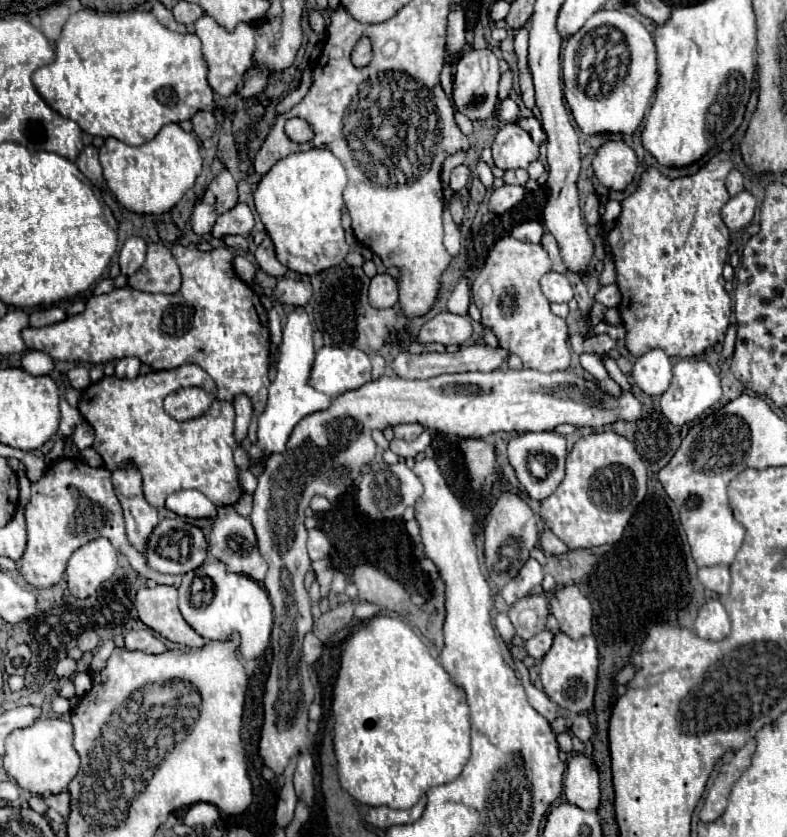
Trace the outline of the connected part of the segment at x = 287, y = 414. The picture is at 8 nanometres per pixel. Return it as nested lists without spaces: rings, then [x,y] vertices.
[[[297,306],[293,308],[293,312],[287,314],[287,324],[283,328],[283,344],[279,348],[279,358],[277,358],[277,376],[269,386],[269,400],[267,406],[263,410],[263,414],[259,416],[259,440],[257,444],[251,446],[249,456],[253,458],[253,466],[251,472],[255,476],[259,476],[263,472],[263,468],[259,466],[259,460],[263,456],[269,456],[273,452],[283,452],[287,438],[291,434],[291,430],[295,428],[295,424],[313,412],[325,410],[331,404],[331,398],[317,392],[311,384],[309,384],[309,376],[311,376],[311,368],[313,368],[313,360],[315,360],[315,348],[313,348],[313,324],[305,312],[305,308]]]

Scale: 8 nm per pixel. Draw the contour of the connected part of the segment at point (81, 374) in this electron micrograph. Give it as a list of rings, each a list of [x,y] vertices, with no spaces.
[[[75,366],[75,368],[67,370],[65,376],[67,376],[69,384],[71,384],[75,390],[79,390],[79,392],[85,390],[85,388],[91,384],[91,380],[89,380],[89,370],[87,370],[85,366]]]

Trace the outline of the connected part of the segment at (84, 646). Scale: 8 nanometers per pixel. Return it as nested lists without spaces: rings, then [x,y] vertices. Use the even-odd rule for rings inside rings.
[[[87,630],[87,632],[83,632],[79,636],[79,644],[77,646],[79,646],[81,652],[91,652],[91,650],[97,648],[97,644],[99,644],[99,636],[93,630]]]

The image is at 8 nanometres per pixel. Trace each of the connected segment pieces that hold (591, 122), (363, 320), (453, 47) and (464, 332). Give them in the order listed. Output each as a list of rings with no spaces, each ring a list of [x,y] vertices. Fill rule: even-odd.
[[[599,10],[595,12],[583,28],[573,34],[561,48],[561,70],[563,70],[563,94],[571,108],[571,114],[579,128],[587,134],[599,134],[599,132],[623,132],[633,134],[637,126],[641,124],[651,96],[655,92],[659,74],[657,74],[657,54],[655,54],[655,42],[651,32],[631,14],[625,14],[621,10]],[[579,46],[627,46],[627,54],[631,54],[631,66],[627,66],[627,78],[607,94],[607,98],[599,98],[599,90],[579,90]]]
[[[345,262],[333,266],[321,274],[321,298],[315,306],[315,326],[323,334],[327,346],[359,348],[367,354],[375,354],[385,344],[391,326],[395,324],[395,310],[375,310],[367,298],[367,282],[369,278],[361,268],[349,268]]]
[[[451,6],[451,14],[447,18],[447,44],[451,54],[465,48],[465,16],[461,6]]]
[[[439,312],[421,326],[419,334],[415,336],[415,342],[419,344],[439,342],[449,346],[449,344],[463,344],[469,340],[469,336],[471,336],[471,324],[465,316]]]

